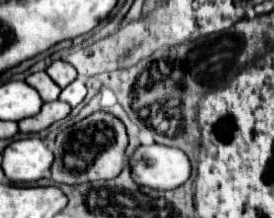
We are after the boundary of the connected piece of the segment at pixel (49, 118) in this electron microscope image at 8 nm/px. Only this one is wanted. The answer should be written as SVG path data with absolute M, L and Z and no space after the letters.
M62 101L44 103L38 115L28 117L28 119L22 119L18 125L20 125L20 131L22 133L38 133L38 131L48 129L52 123L64 119L68 113L70 113L70 105L66 105Z

